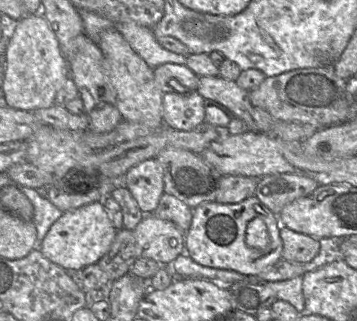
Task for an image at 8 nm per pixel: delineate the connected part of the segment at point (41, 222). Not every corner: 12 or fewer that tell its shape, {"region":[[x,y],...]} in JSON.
{"region":[[18,187],[33,205],[39,249],[52,224],[64,212],[36,189]]}

